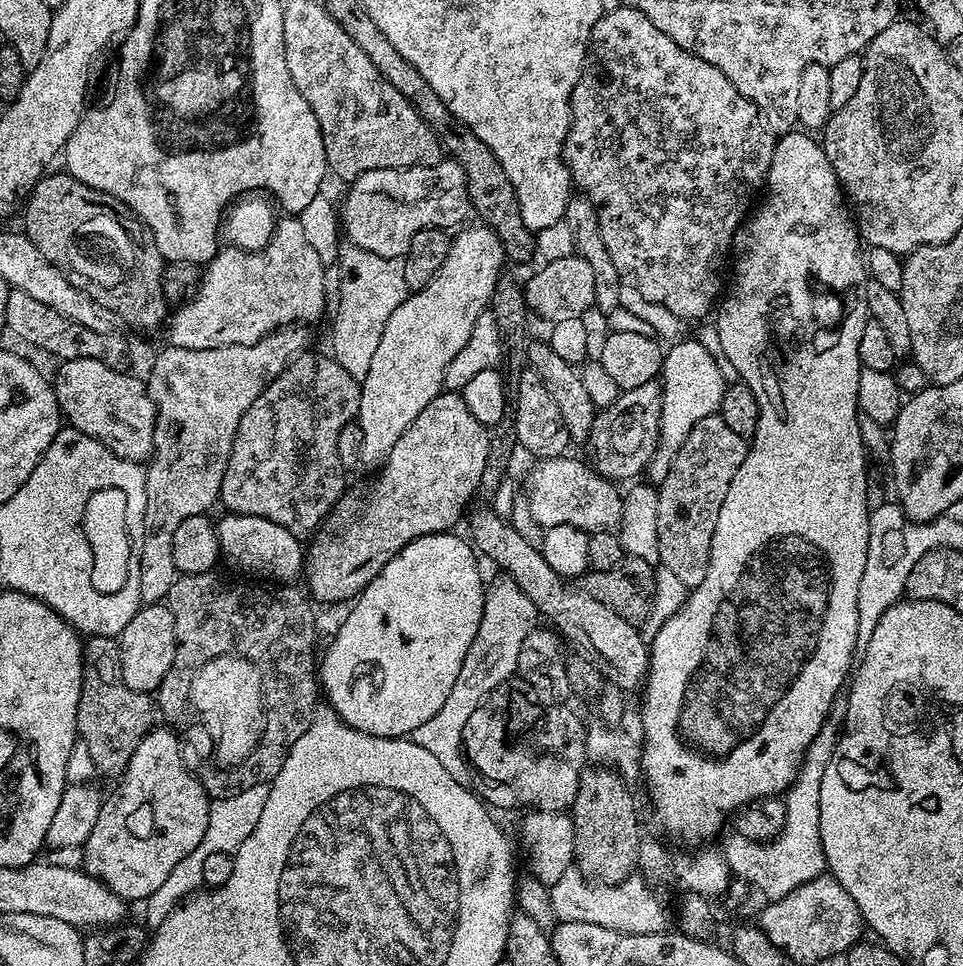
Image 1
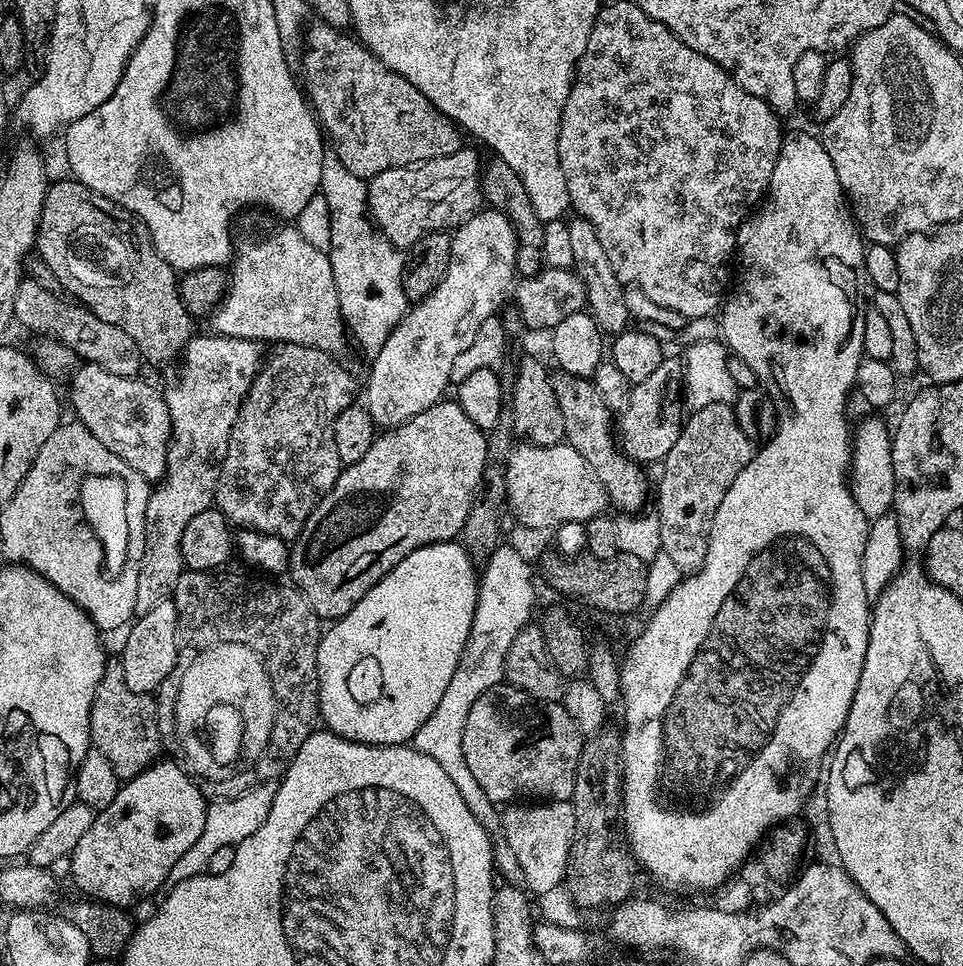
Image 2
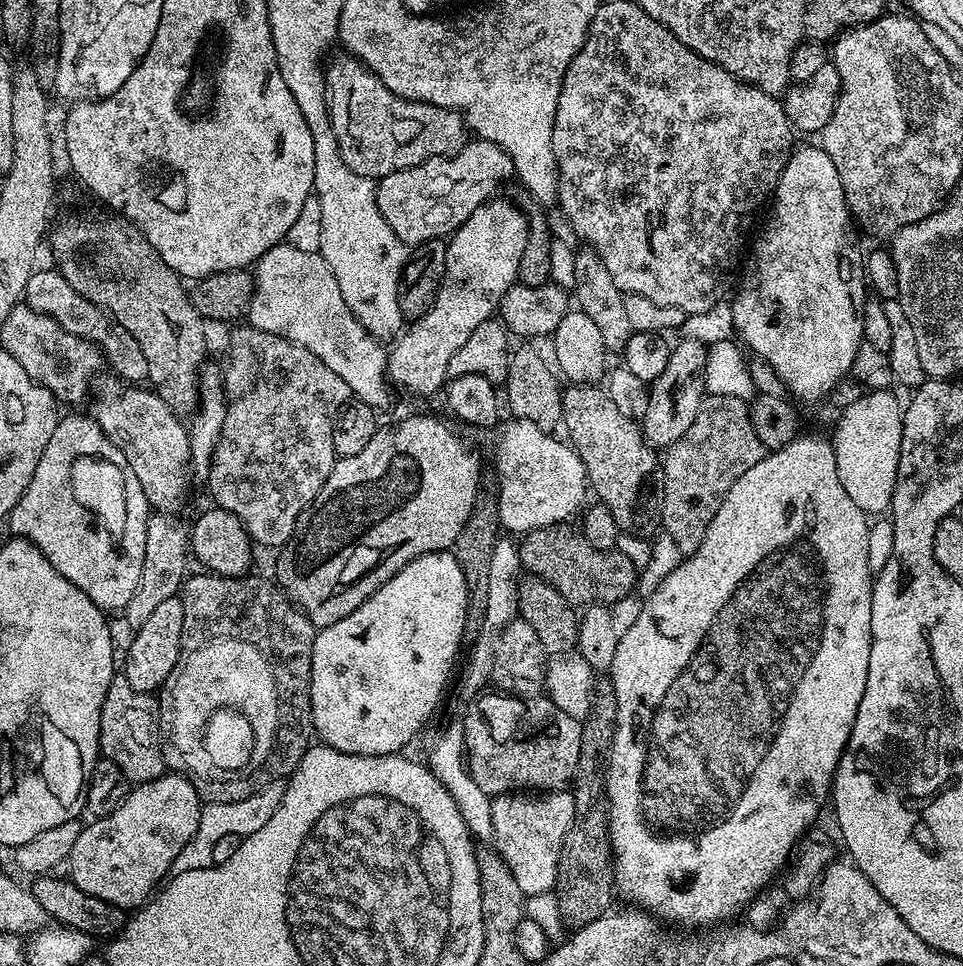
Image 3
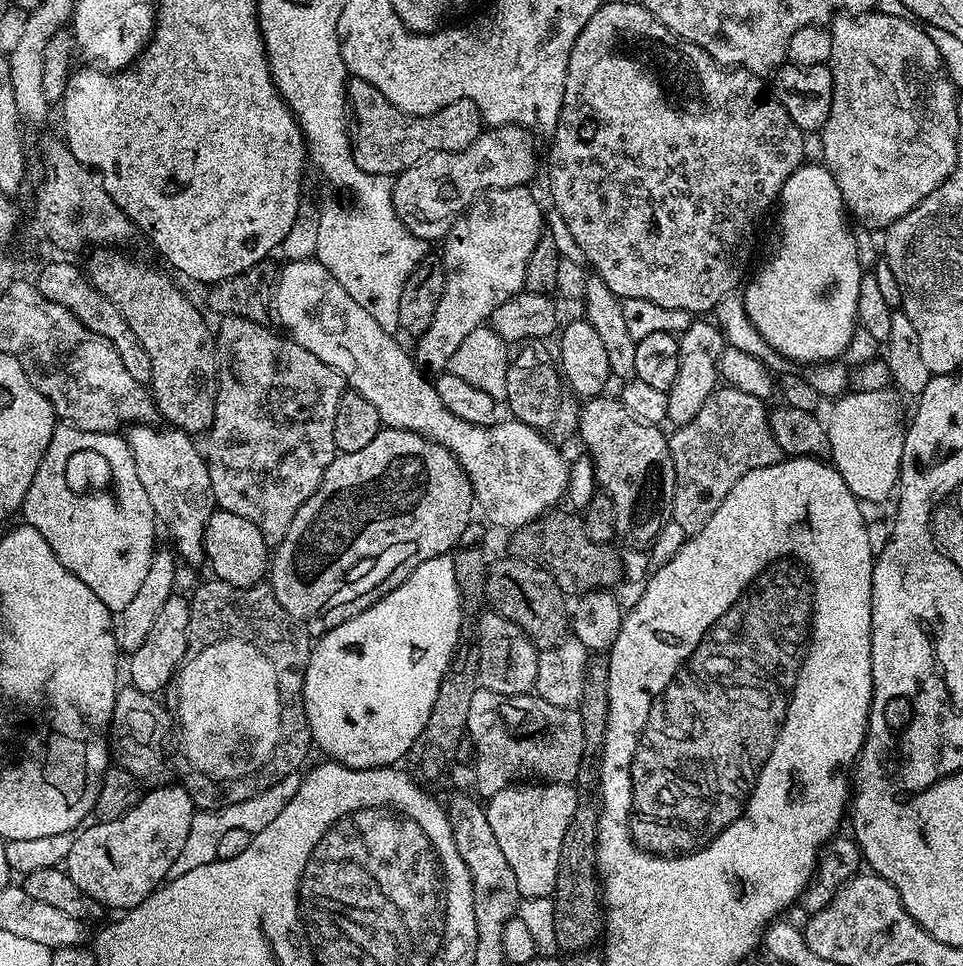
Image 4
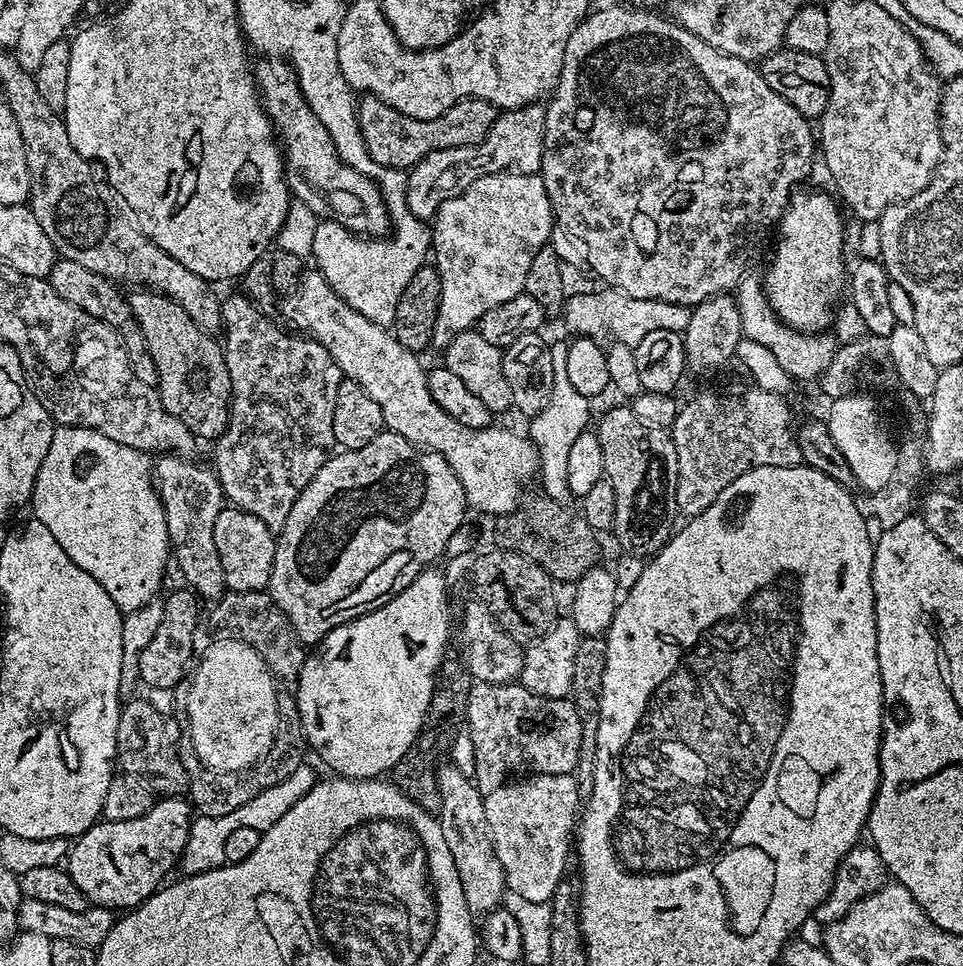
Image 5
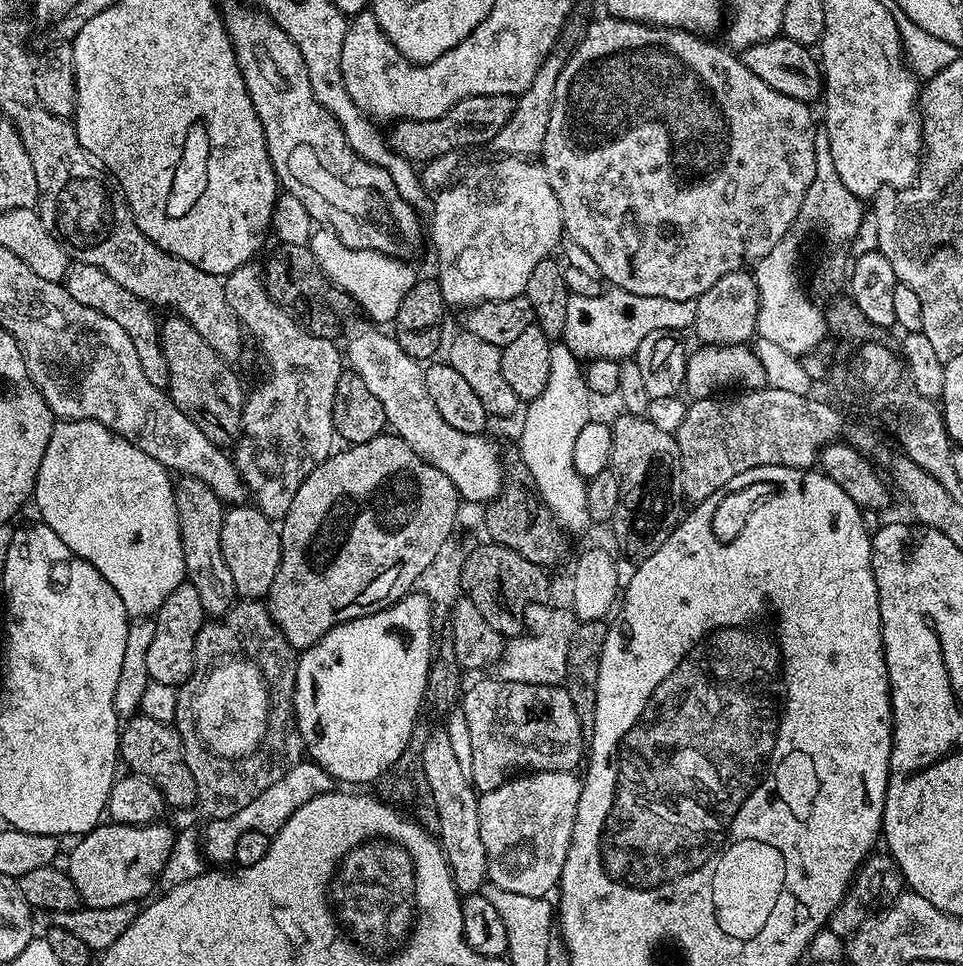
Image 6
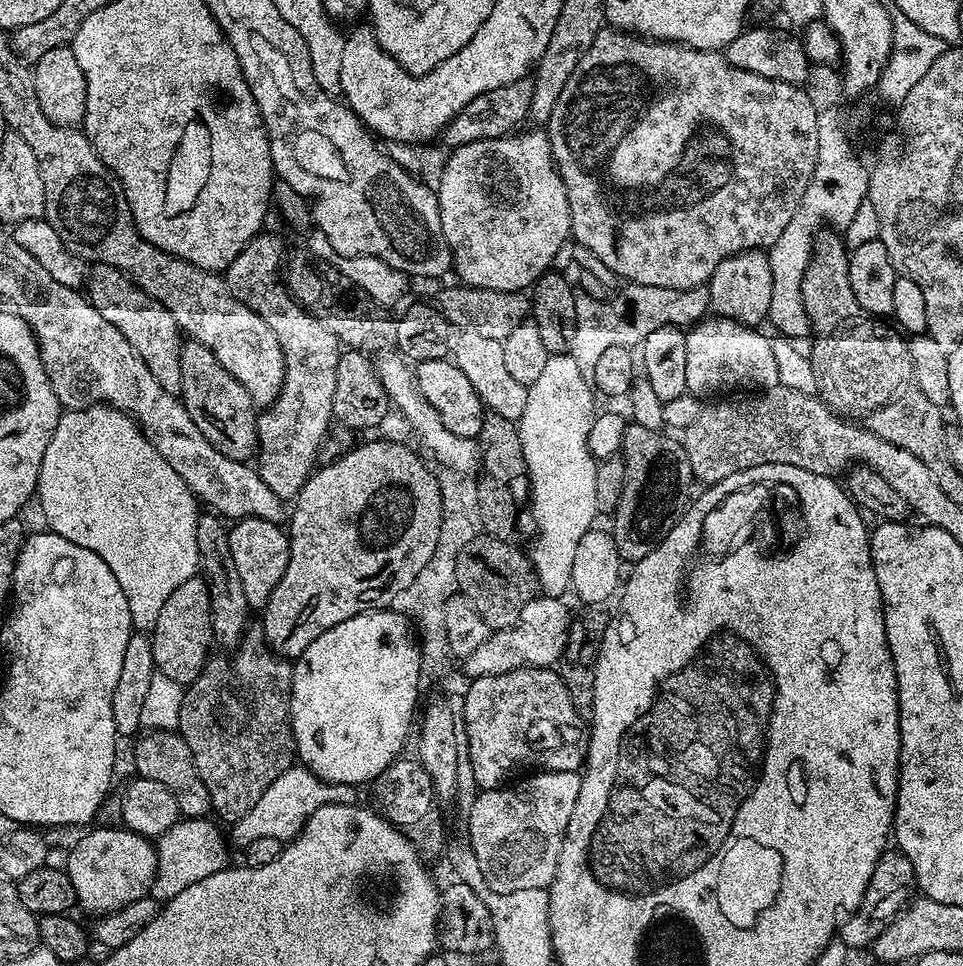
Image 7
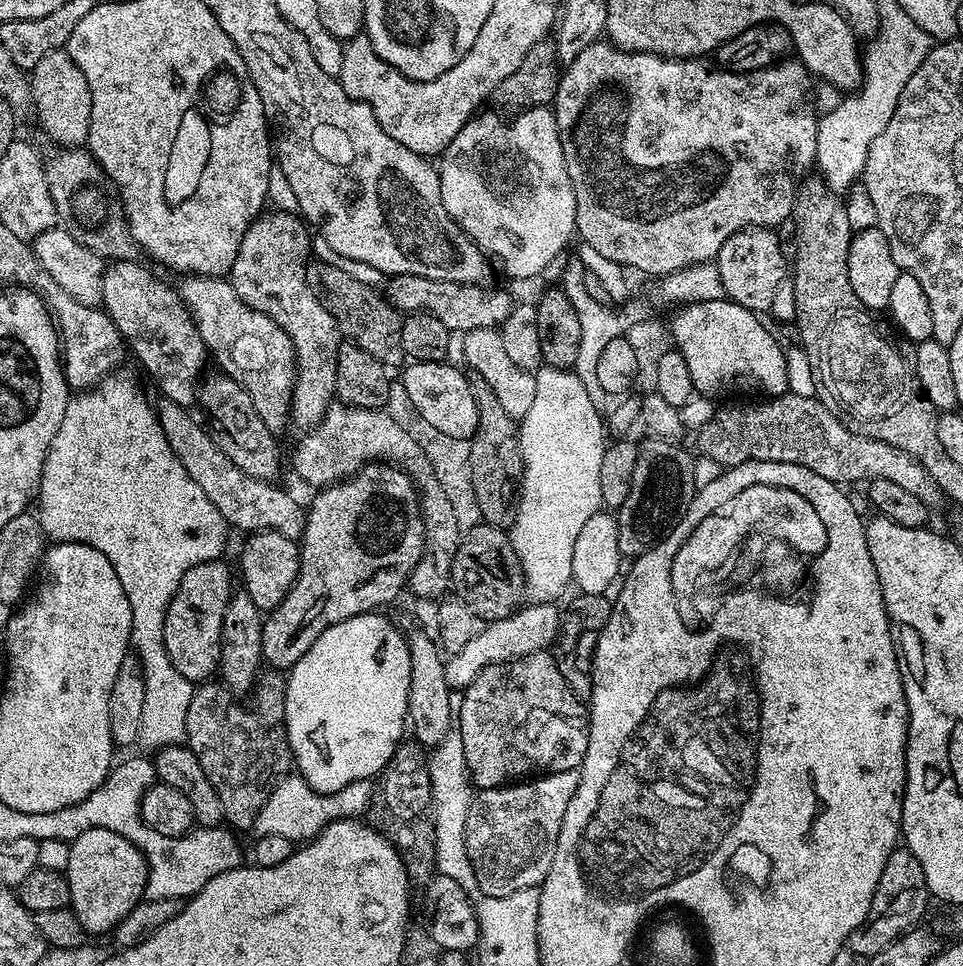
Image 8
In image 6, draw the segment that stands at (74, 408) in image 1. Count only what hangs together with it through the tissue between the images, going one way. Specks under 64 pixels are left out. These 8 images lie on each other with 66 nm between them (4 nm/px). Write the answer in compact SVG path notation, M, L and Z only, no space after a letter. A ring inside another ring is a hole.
M180 476L174 487L187 583L192 584L194 590L198 590L205 617L219 618L226 615L238 600L234 578L226 567L226 558L222 558L222 522L226 511L225 505L221 504L219 498L206 486L206 482L198 482L198 478L193 476Z

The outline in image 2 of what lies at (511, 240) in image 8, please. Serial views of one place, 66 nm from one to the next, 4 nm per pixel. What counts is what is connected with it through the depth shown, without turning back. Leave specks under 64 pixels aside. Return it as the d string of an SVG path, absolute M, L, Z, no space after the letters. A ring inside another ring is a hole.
M491 206L478 210L459 225L451 233L451 237L450 262L446 266L446 274L442 282L438 282L436 289L427 298L409 307L396 329L390 334L390 338L386 338L386 346L382 346L377 356L371 357L372 369L368 372L368 389L365 392L363 389L362 400L372 420L381 429L394 428L397 424L414 418L414 414L422 414L422 410L445 399L447 392L444 391L447 388L449 391L452 384L450 370L454 367L458 354L462 354L462 350L466 350L470 347L470 342L474 342L474 334L478 334L478 326L482 326L486 318L497 315L501 311L500 303L503 302L507 292L509 295L517 279L516 231L509 222L506 212Z

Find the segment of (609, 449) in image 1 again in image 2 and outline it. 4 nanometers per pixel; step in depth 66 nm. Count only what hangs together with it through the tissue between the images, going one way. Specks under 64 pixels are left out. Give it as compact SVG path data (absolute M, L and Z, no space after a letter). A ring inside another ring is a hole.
M664 358L645 381L631 385L628 404L618 412L618 444L624 455L641 466L663 461L670 446L678 442L682 427L682 364L679 359Z

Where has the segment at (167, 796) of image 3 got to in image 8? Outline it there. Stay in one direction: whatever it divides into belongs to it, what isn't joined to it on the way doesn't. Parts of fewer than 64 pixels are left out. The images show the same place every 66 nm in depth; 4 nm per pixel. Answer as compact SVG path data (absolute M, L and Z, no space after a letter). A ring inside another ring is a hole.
M87 828L82 835L67 845L68 868L66 875L70 886L70 907L72 913L82 922L85 933L108 932L111 933L134 910L136 904L145 899L144 887L147 884L148 863L143 853L139 851L120 833L114 830L100 828Z

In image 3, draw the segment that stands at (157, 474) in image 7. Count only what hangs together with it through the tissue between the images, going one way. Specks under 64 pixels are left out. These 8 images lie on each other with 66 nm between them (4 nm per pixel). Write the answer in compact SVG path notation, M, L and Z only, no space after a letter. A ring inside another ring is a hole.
M64 416L57 419L54 434L50 434L50 442L46 442L46 450L42 450L42 458L38 458L38 466L34 470L34 478L30 478L30 486L18 498L14 510L6 518L6 524L13 528L15 535L21 540L29 540L44 557L82 594L86 594L99 608L105 610L123 610L130 602L130 594L134 594L134 586L138 586L138 574L142 574L142 558L146 554L146 526L150 515L150 505L138 478L128 476L124 484L128 484L128 500L96 500L96 462L112 462L116 470L130 470L130 462L110 442L110 438L98 427L95 419L88 416Z

